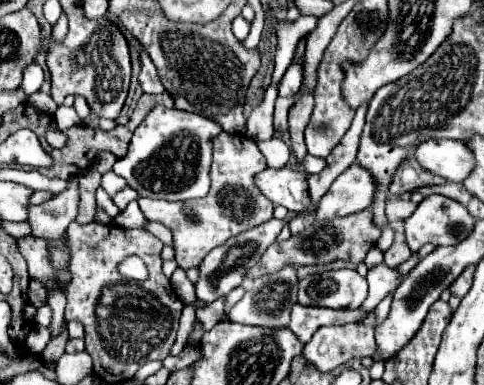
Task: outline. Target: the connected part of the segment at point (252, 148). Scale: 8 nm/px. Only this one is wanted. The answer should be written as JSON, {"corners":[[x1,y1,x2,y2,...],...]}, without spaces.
{"corners":[[222,131,212,141,212,167,210,179,212,187,204,199,190,199,190,201,156,201,156,199,142,199,140,209,150,221,160,221,166,225,174,235,174,251,176,263,182,269,198,267,202,259,214,247,222,245,230,237,260,225,273,218,274,206,254,185,252,177,266,169,264,155,260,153,258,145,242,133,226,133]]}

